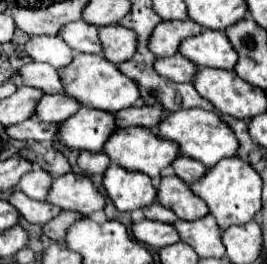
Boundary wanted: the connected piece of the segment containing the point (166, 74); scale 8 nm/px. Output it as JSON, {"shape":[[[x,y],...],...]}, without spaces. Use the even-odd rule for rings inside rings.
{"shape":[[[181,54],[157,58],[153,62],[153,68],[161,78],[167,78],[171,82],[193,82],[193,74],[197,70],[197,66],[193,62],[187,62],[187,58],[183,58]]]}

